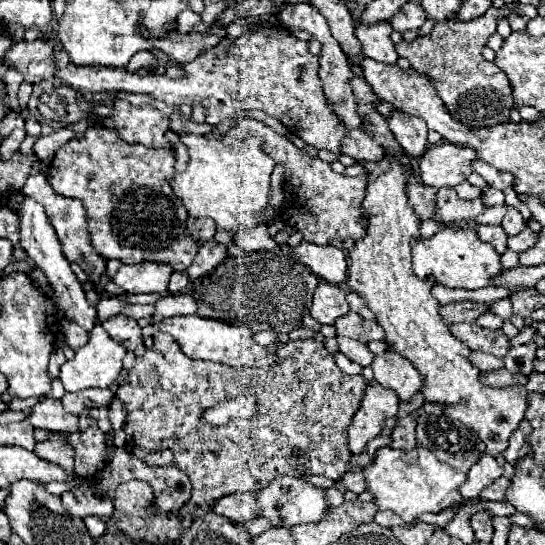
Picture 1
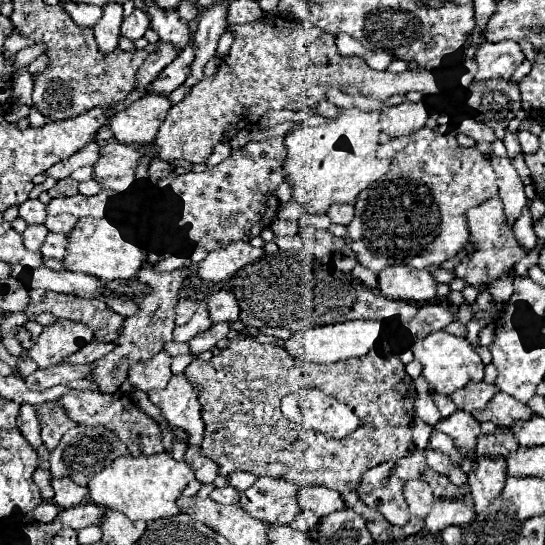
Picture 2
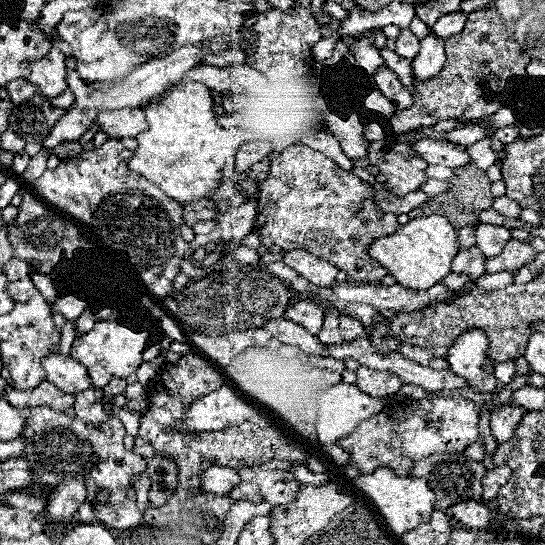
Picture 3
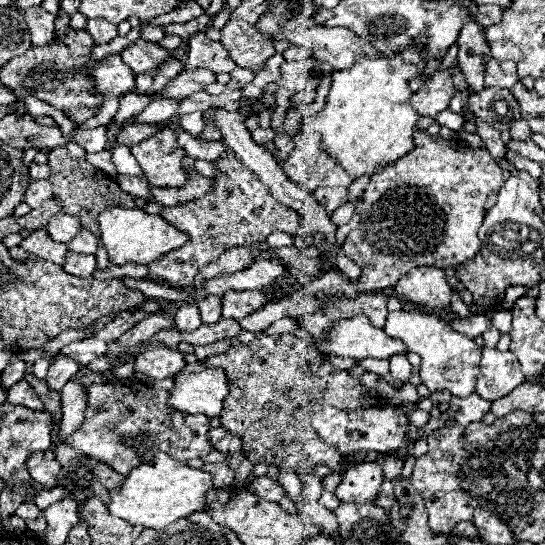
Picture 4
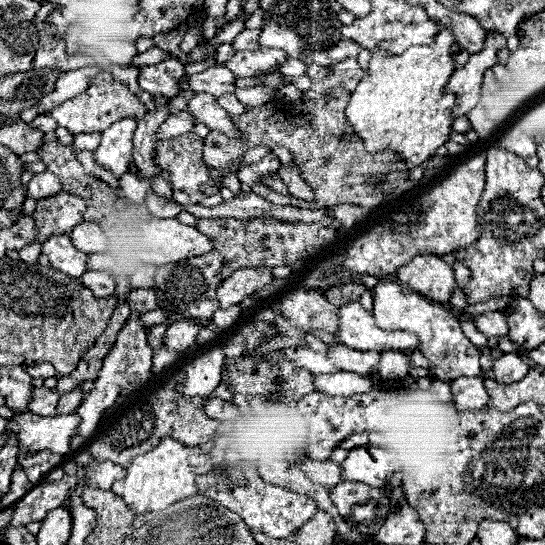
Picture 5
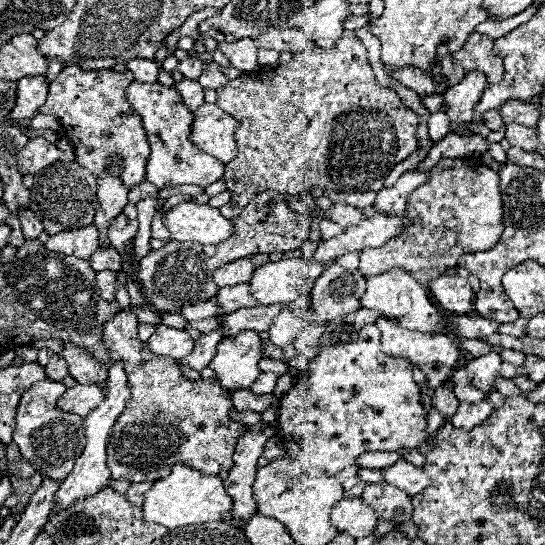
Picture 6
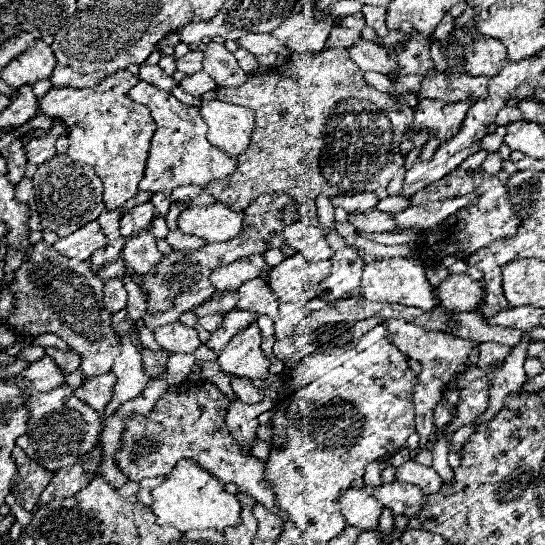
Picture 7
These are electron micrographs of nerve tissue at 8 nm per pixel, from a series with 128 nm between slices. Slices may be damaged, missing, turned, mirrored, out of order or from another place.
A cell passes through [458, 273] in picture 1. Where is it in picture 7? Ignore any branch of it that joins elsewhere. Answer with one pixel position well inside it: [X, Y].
[216, 223]

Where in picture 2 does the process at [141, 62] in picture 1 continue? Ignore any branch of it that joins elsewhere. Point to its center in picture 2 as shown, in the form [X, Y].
[378, 60]

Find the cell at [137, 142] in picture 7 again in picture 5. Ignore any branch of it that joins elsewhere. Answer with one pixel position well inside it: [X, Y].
[107, 102]

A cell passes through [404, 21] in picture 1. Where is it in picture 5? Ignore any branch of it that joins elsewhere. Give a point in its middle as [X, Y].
[163, 80]

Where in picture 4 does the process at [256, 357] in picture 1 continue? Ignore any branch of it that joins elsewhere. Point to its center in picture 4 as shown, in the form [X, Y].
[355, 338]

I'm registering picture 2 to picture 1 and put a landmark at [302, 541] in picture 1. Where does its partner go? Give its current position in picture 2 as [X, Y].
[242, 541]

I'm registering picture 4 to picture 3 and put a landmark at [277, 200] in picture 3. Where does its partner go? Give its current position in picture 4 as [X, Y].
[261, 193]

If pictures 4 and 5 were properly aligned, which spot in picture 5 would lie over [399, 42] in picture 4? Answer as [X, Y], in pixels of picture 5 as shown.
[411, 58]

